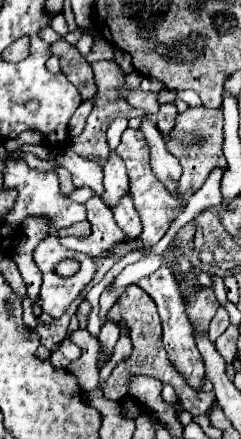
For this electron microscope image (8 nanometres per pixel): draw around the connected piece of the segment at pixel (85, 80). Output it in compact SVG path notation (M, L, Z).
M58 40L52 44L52 54L60 58L60 70L78 88L82 102L90 100L96 92L96 84L92 80L92 68L78 52L78 48L64 40Z

